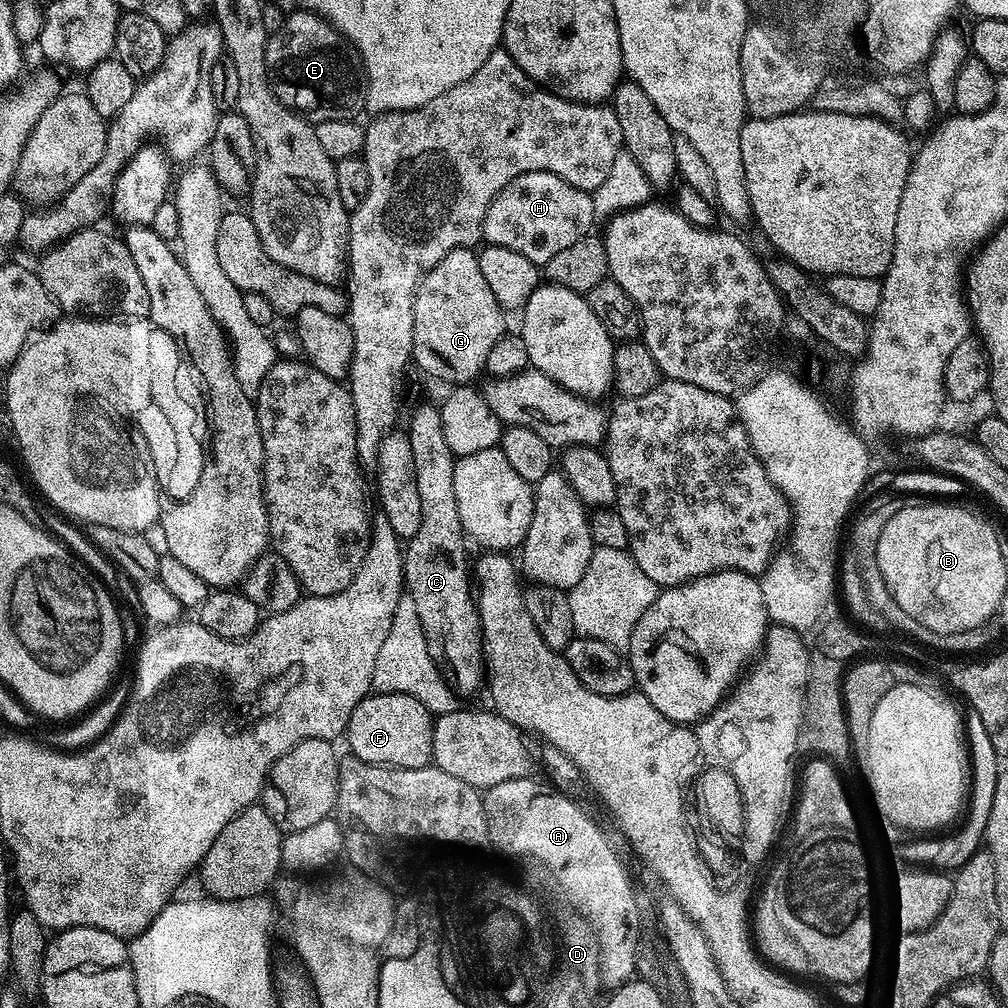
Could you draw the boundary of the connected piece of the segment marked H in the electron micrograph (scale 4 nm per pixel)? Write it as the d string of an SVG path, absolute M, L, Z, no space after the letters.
M531 172L511 180L494 202L490 202L483 239L494 246L506 246L506 250L514 250L522 254L522 258L530 258L530 262L543 266L554 254L589 235L593 231L592 223L597 220L591 192L570 186L570 182L558 178L558 174Z

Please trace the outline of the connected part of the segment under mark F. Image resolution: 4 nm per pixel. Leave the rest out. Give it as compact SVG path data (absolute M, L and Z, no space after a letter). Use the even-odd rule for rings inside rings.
M376 692L364 697L350 722L346 733L347 751L358 757L364 764L387 764L389 768L427 768L432 759L432 726L434 717L431 712L410 698L410 694L397 692Z

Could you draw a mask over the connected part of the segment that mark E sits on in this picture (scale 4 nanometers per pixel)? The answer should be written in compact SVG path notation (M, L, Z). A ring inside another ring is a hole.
M297 10L285 15L282 27L268 37L266 66L272 93L293 112L310 118L313 125L350 120L365 111L368 76L356 47L315 12Z

